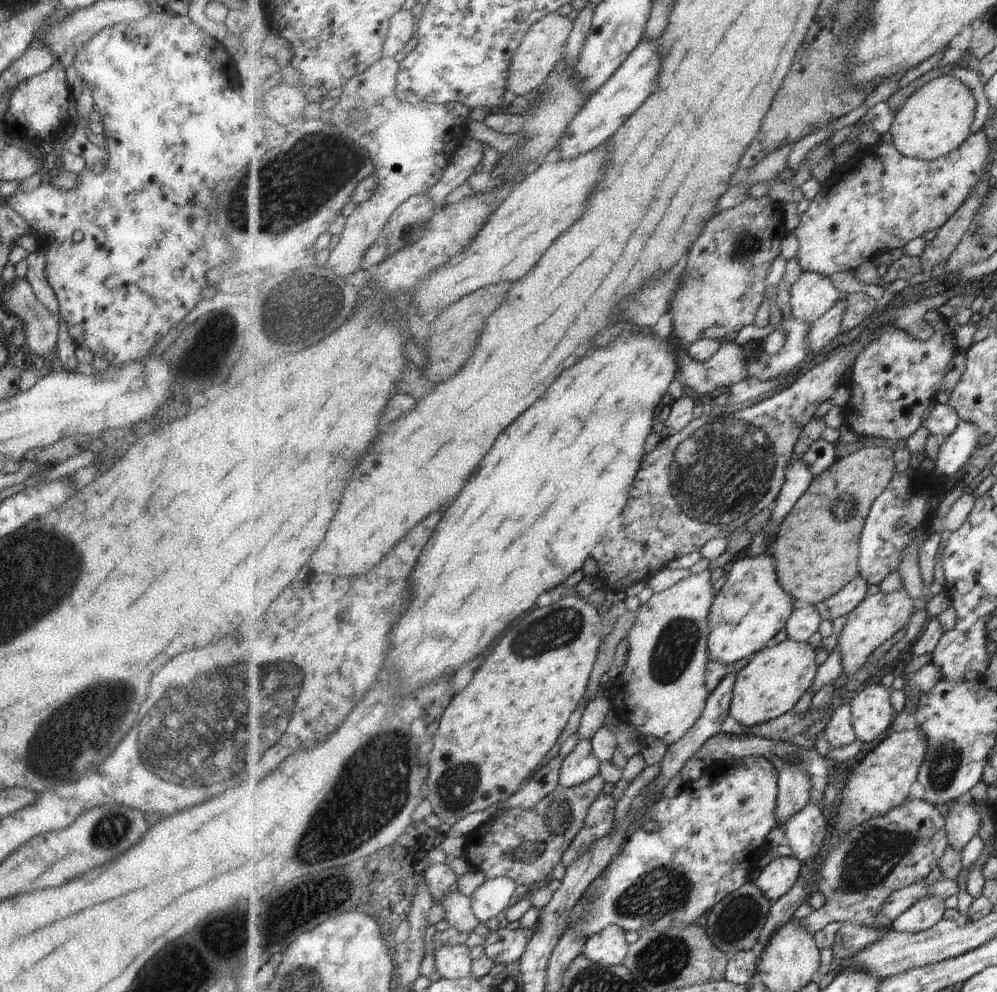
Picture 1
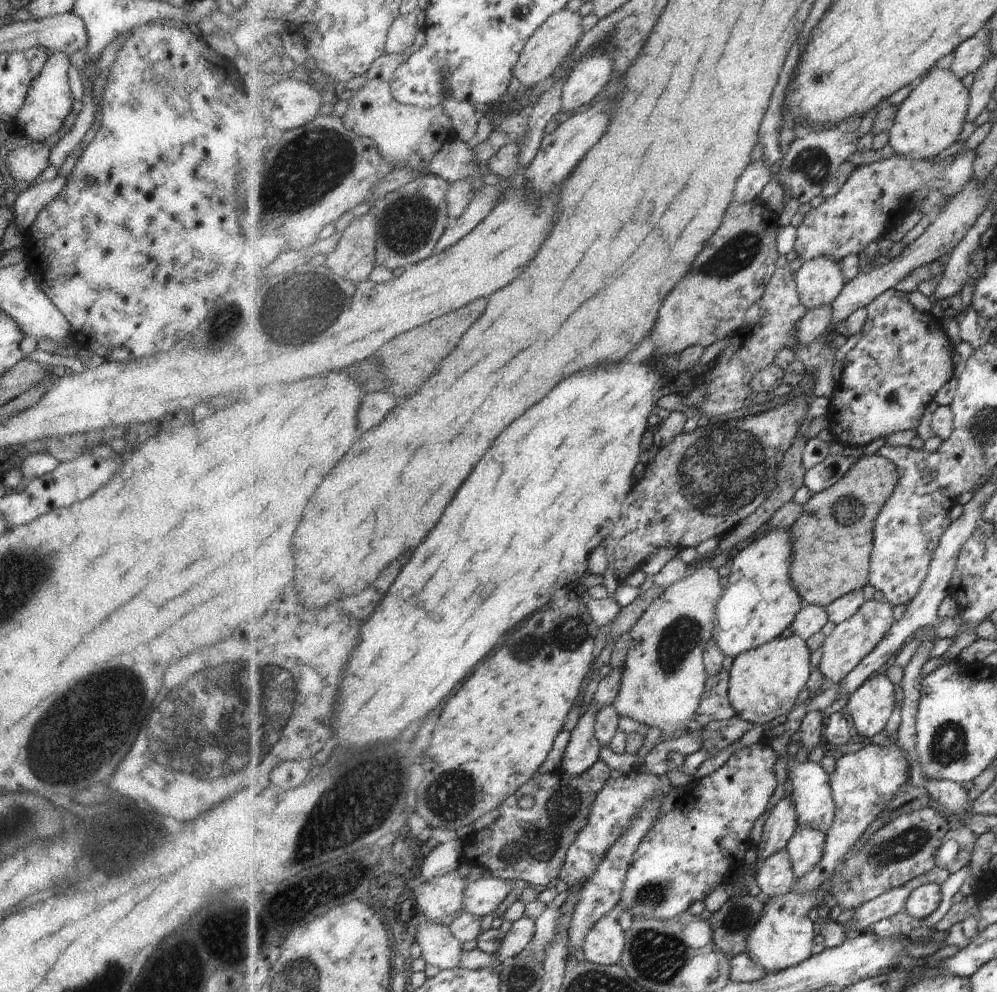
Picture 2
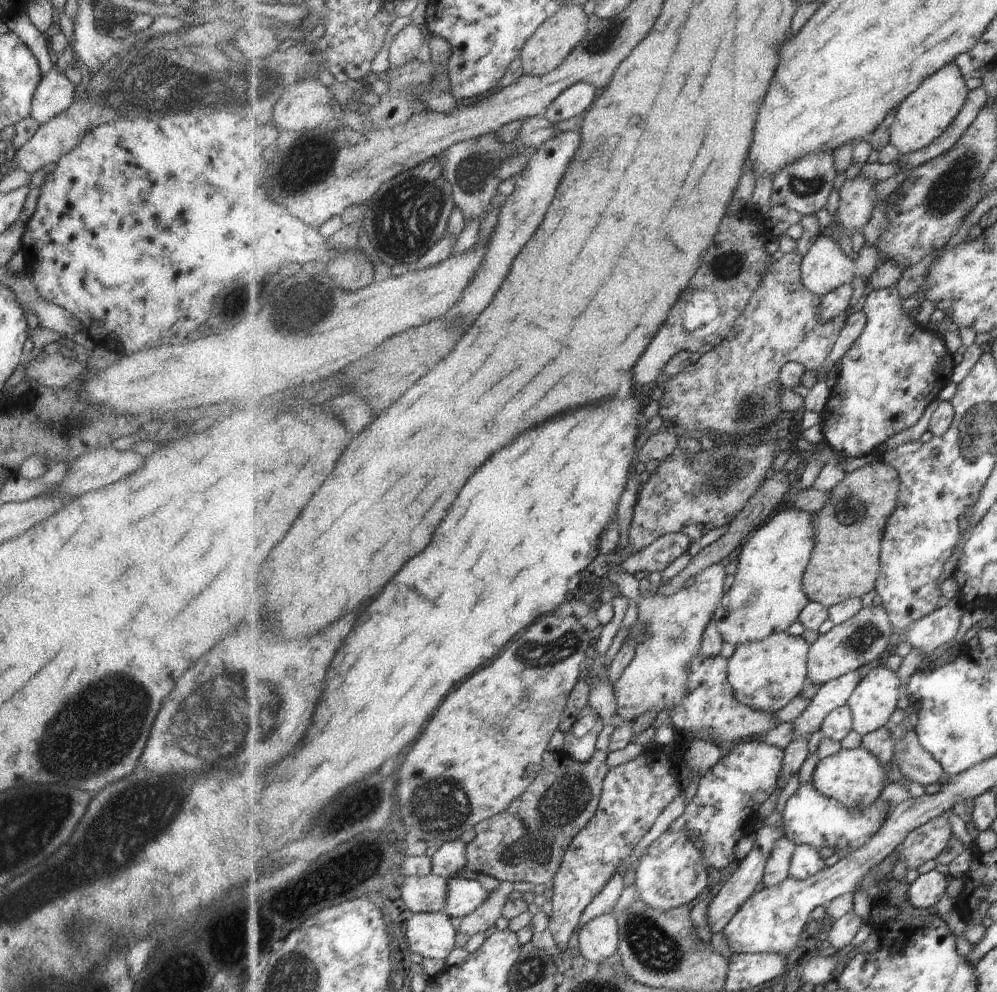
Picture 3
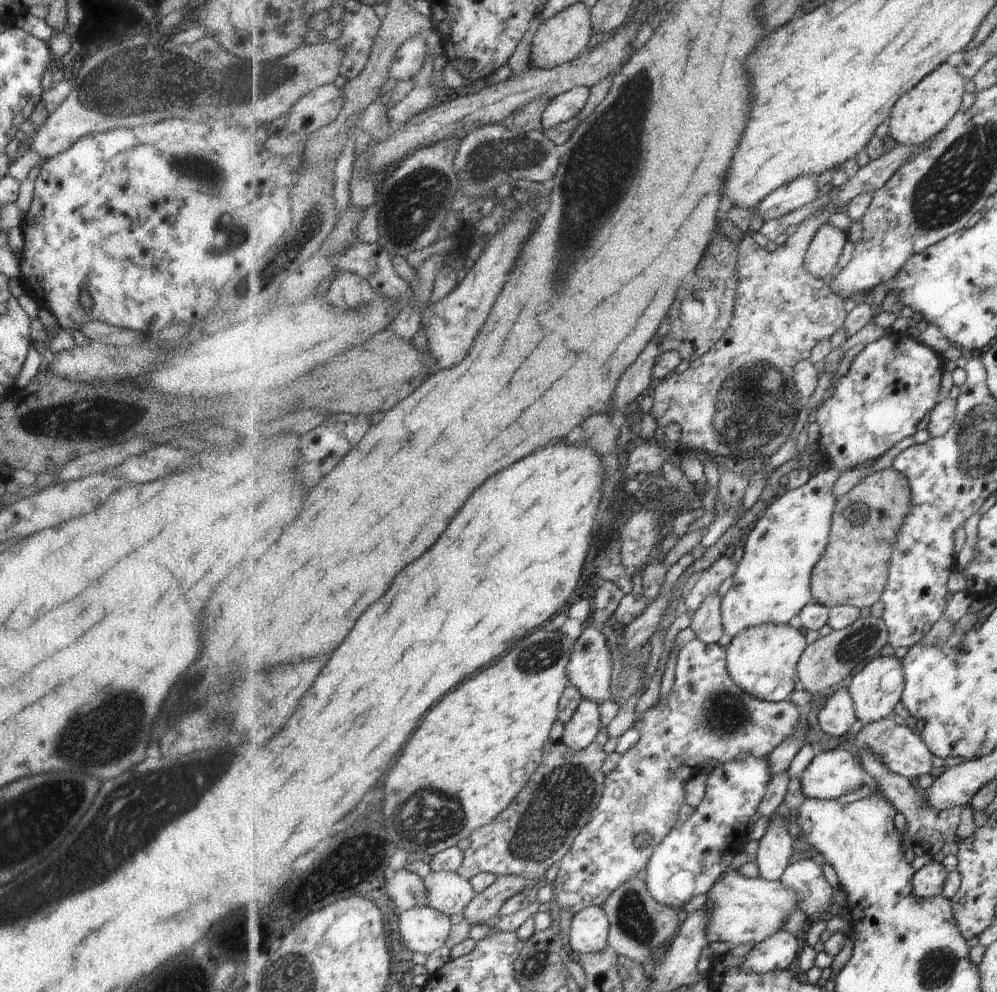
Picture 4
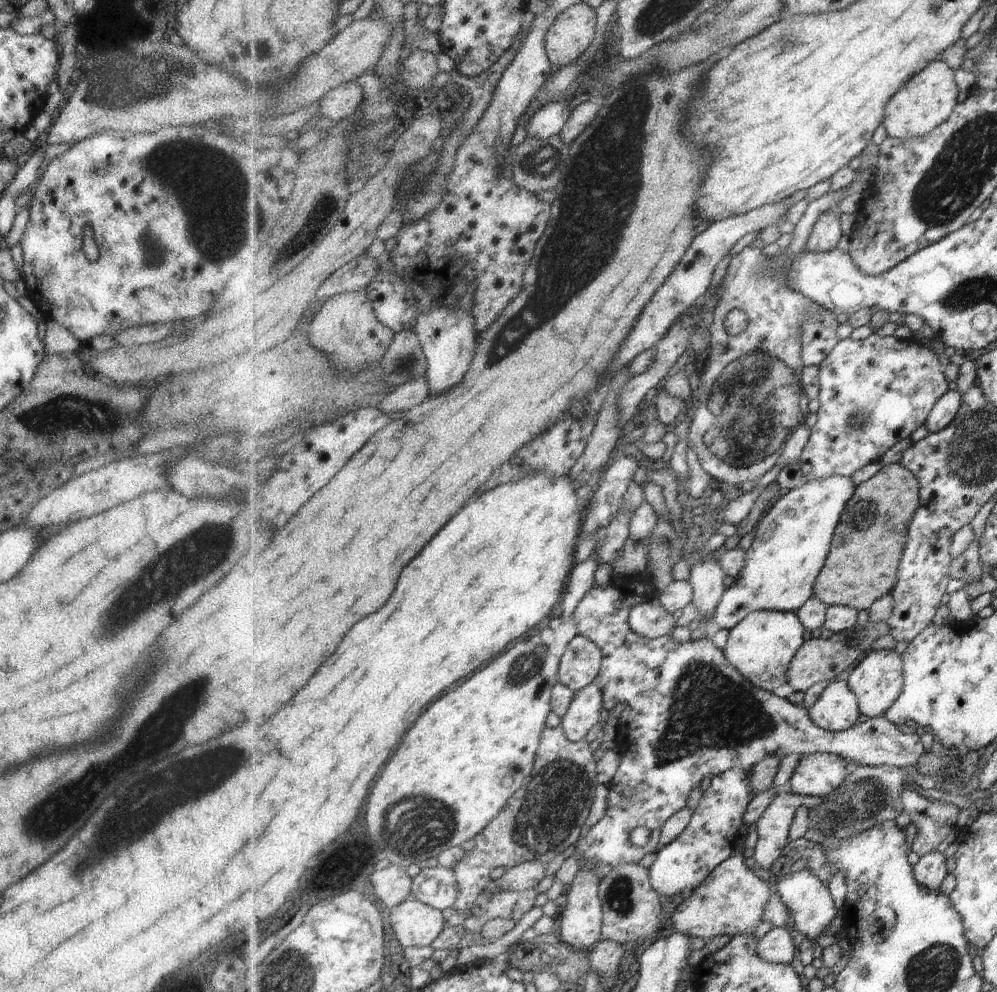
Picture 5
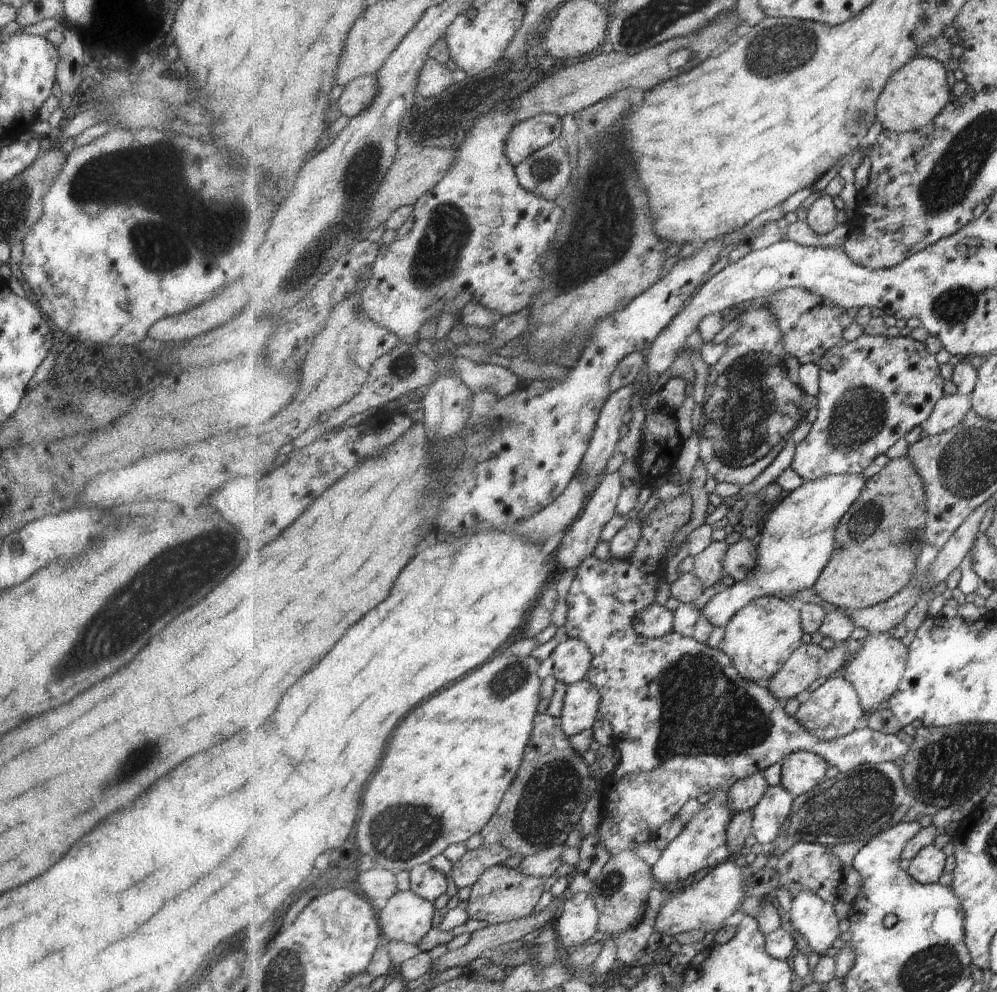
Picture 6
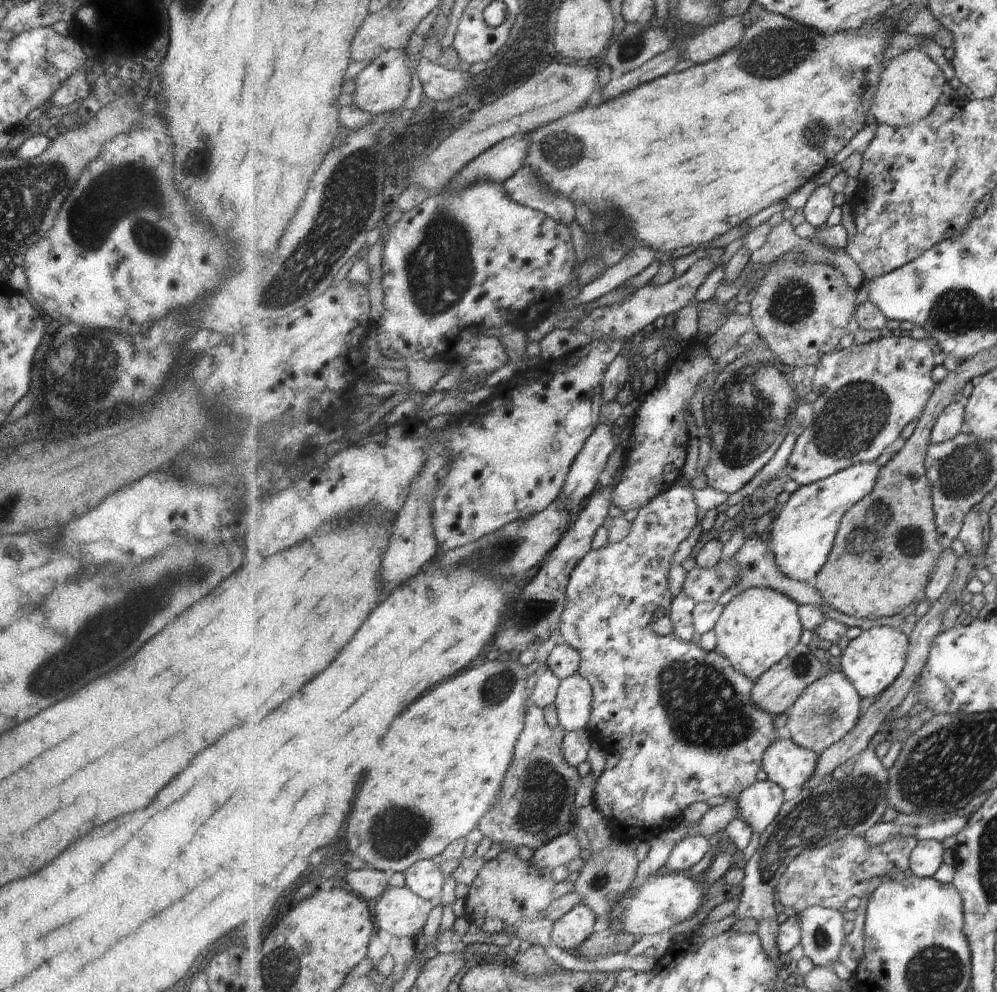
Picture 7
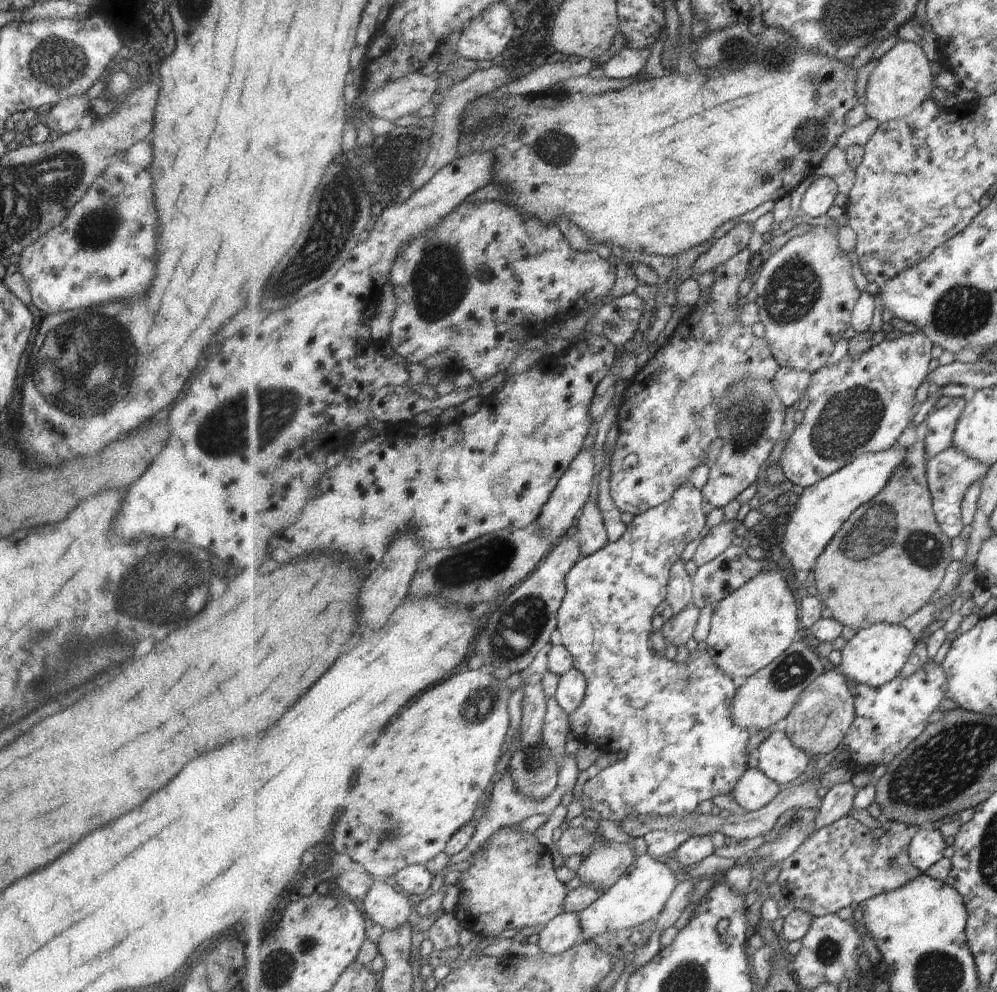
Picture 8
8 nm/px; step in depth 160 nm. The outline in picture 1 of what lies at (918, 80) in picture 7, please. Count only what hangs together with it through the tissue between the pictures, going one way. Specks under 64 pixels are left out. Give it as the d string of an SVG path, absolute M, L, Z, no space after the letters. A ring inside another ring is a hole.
M949 72L919 87L897 112L889 132L892 144L905 156L934 161L958 149L971 136L977 100L971 90Z

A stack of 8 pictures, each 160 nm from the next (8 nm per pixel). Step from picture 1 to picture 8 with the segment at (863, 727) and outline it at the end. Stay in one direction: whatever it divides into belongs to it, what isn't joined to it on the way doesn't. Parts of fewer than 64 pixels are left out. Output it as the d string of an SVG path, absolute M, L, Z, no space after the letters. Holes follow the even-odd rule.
M877 623L869 628L857 631L841 651L841 663L837 666L843 675L857 682L871 685L873 688L882 687L901 674L911 652L915 650L917 638L906 627L889 623Z

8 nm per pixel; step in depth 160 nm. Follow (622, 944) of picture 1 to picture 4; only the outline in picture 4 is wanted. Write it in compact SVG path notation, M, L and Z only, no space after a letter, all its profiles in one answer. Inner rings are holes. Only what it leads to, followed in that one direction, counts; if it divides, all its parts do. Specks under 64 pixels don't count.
M591 905L572 917L568 932L569 946L580 953L591 954L609 948L610 922L605 909Z

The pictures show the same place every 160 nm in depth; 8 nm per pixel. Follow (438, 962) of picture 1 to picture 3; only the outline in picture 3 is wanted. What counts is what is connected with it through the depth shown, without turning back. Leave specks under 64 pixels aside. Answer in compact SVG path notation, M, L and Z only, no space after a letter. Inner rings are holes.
M445 911L404 914L409 946L424 958L446 958L456 948L459 930L451 926L451 916Z

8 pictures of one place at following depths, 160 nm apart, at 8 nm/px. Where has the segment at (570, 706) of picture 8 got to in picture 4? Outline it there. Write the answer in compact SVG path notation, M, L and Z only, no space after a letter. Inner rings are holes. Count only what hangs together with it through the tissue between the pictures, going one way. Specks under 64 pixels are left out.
M583 699L573 718L564 724L562 741L571 748L583 750L594 742L595 737L604 726L599 714L599 703L591 699Z

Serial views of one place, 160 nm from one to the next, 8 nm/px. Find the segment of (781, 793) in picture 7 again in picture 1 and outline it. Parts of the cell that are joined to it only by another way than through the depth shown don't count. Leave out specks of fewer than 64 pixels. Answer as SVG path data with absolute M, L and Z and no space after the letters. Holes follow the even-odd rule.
M793 856L776 857L761 870L755 884L774 904L794 887L802 869L803 863Z

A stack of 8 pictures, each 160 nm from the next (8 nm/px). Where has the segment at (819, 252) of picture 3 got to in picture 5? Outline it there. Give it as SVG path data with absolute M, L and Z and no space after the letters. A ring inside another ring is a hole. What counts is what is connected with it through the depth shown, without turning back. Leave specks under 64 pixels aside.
M833 211L824 212L811 231L807 250L813 252L829 252L839 246L843 236L841 220Z

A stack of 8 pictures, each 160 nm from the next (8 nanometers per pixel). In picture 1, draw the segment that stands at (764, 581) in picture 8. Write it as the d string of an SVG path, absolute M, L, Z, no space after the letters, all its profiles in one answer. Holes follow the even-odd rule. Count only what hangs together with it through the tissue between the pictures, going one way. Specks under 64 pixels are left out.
M789 638L760 650L746 661L745 667L738 672L730 716L749 729L793 710L803 694L812 688L820 667L815 662L814 648L805 641Z

